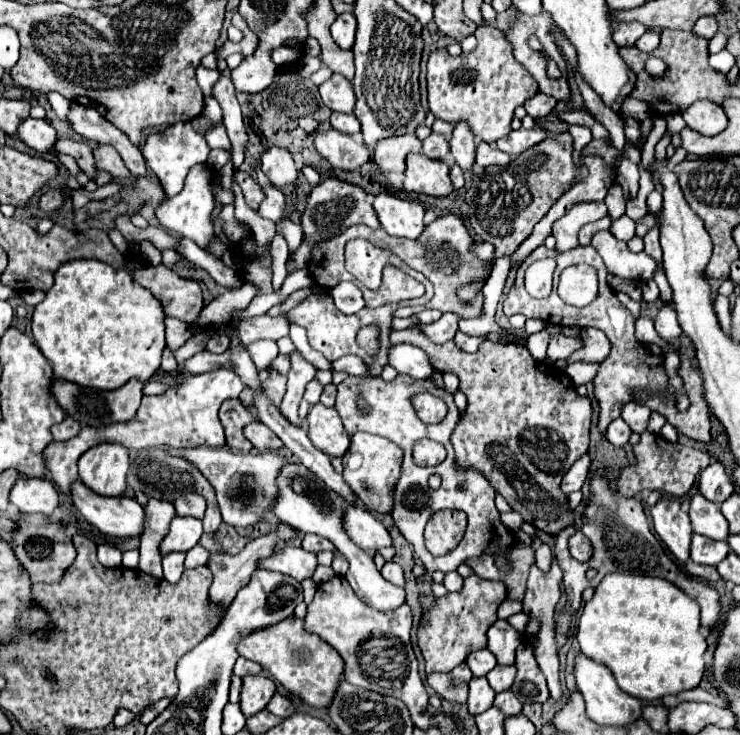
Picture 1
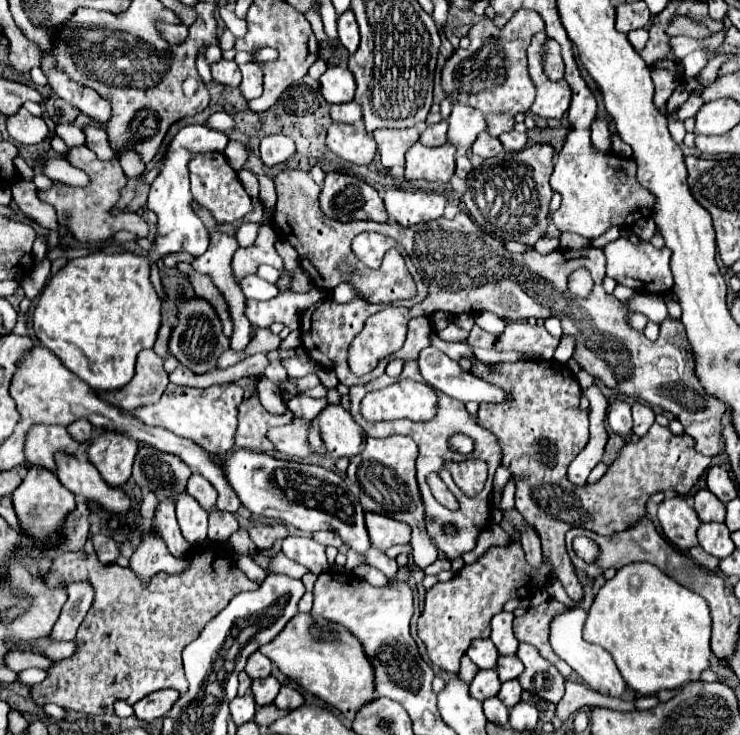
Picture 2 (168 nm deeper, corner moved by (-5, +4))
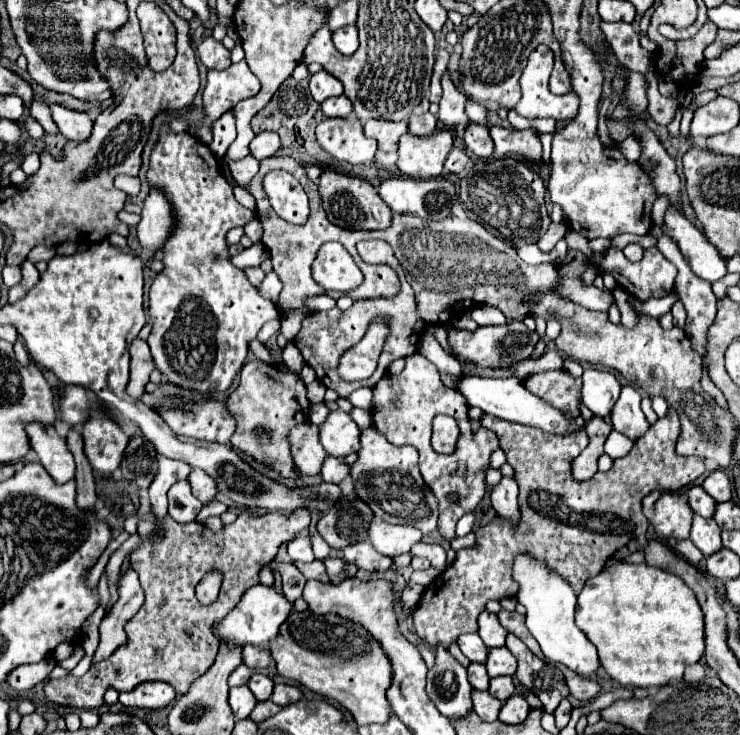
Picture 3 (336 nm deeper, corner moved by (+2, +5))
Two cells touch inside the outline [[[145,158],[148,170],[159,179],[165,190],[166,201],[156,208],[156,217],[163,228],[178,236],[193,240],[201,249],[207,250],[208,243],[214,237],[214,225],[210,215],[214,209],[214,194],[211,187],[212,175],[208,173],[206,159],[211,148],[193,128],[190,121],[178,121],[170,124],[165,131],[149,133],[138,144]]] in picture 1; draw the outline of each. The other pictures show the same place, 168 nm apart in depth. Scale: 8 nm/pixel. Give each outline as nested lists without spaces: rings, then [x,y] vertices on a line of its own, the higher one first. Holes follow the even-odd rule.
[[[178,121],[170,124],[165,131],[149,133],[143,137],[142,143],[138,144],[138,149],[145,158],[148,170],[152,171],[154,177],[161,182],[166,198],[172,198],[183,190],[189,168],[206,162],[211,152],[211,148],[205,142],[202,134],[195,131],[190,121]]]
[[[206,162],[193,165],[189,168],[183,190],[172,198],[166,198],[156,208],[156,217],[163,228],[176,233],[178,236],[193,240],[201,249],[207,250],[208,243],[214,237],[214,225],[210,215],[214,209],[214,194],[211,187],[212,175],[208,173]]]

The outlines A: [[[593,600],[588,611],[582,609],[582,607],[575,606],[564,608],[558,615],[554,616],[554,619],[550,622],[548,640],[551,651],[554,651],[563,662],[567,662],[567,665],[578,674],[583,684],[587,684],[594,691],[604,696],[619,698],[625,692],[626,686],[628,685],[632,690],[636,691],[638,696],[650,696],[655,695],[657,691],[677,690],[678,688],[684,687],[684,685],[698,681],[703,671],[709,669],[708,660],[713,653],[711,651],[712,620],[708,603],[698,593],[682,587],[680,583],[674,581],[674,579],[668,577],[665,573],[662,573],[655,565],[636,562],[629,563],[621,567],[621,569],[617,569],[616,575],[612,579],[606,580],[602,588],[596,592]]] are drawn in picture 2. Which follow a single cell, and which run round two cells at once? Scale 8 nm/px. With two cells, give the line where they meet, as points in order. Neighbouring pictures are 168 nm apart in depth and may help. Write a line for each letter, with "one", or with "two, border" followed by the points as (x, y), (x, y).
A: two, border (587, 611), (581, 630), (582, 636), (601, 646), (611, 656), (627, 684)

